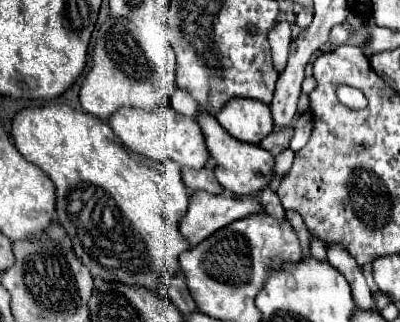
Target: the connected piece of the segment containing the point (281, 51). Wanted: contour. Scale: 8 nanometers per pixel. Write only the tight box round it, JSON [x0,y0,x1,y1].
[268,19,291,73]

